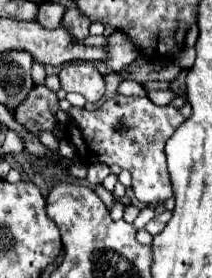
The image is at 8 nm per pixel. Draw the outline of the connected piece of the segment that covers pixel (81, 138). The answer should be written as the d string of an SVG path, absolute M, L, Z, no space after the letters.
M115 94L93 112L73 106L69 110L69 118L71 124L67 138L77 148L81 162L85 162L87 152L89 162L101 162L107 166L117 164L119 168L129 170L133 176L135 198L143 204L169 200L173 196L169 170L165 166L165 142L173 136L177 126L185 122L177 106L155 106L149 98Z

